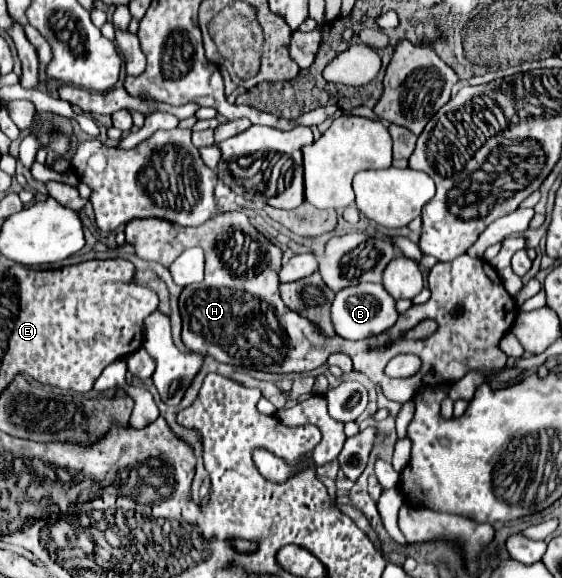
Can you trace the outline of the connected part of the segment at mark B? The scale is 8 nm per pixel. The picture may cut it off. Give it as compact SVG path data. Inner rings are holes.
M359 283L339 291L331 305L331 319L333 327L341 337L347 339L365 339L371 335L379 335L389 329L397 321L399 313L395 309L395 299L385 291L379 283Z

